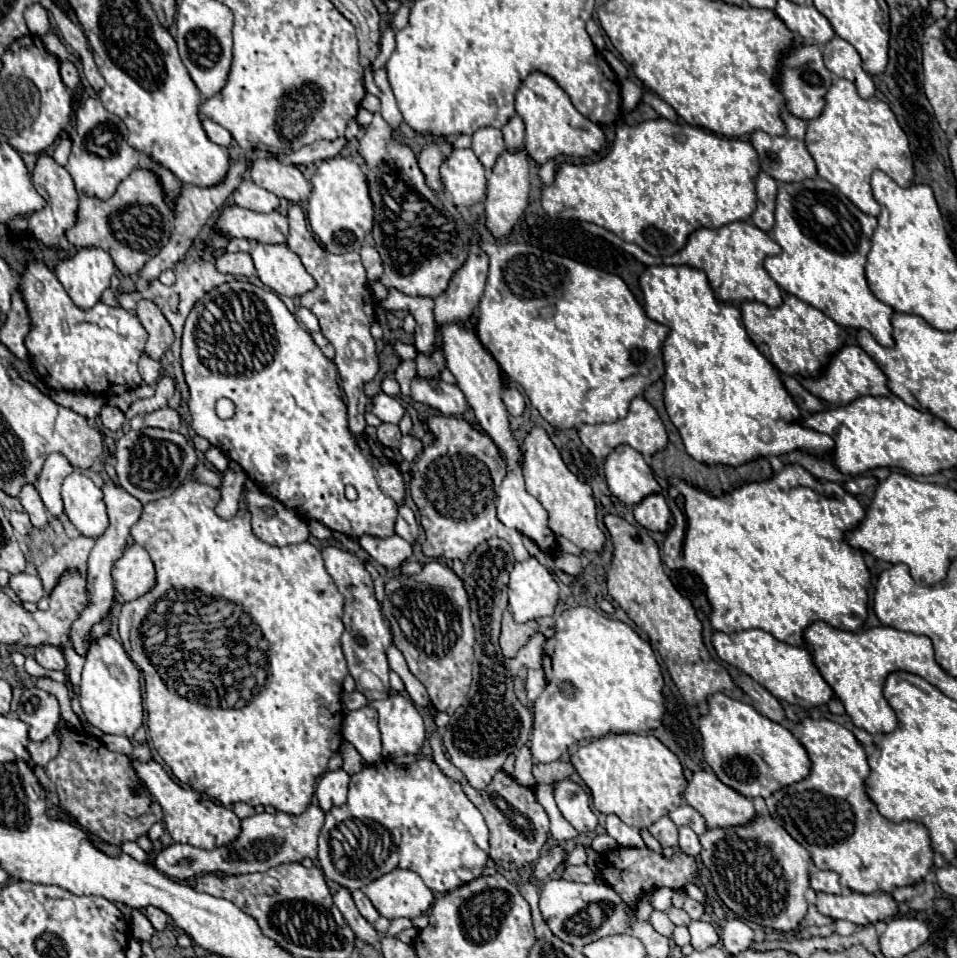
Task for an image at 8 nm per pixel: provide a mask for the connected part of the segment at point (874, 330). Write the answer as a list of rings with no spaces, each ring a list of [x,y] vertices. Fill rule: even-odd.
[[[820,177],[804,179],[800,183],[778,183],[774,209],[776,223],[770,233],[782,247],[782,253],[768,257],[764,267],[786,293],[824,311],[838,325],[866,329],[880,345],[892,347],[890,315],[894,311],[872,295],[864,279],[864,263],[870,251],[870,237],[876,229],[876,217],[862,213],[852,203],[846,205],[846,201],[844,195],[836,195],[830,183]],[[824,203],[830,203],[830,215],[820,219],[812,207]],[[832,203],[842,203],[844,215],[842,211],[836,211],[836,207],[832,211]]]

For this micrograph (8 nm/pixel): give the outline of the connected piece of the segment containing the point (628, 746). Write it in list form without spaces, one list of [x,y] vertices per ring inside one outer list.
[[[618,733],[594,739],[570,755],[580,779],[592,793],[594,807],[604,815],[618,815],[626,825],[646,829],[682,801],[686,777],[678,757],[654,735]]]

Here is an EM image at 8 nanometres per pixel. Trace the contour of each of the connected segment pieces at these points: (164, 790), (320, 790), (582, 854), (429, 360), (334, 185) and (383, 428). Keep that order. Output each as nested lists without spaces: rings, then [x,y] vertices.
[[[128,755],[128,757],[130,757],[130,763],[132,763],[136,775],[146,783],[146,789],[150,791],[152,799],[162,807],[164,827],[176,843],[188,843],[188,845],[202,847],[202,849],[214,849],[214,847],[226,845],[238,837],[240,819],[230,807],[214,803],[206,795],[174,783],[170,779],[170,775],[162,769],[162,765],[156,763],[154,759],[138,761],[134,755]]]
[[[342,767],[336,771],[326,771],[316,787],[316,797],[320,807],[328,811],[334,805],[342,805],[346,801],[348,783],[350,783],[350,775]]]
[[[578,845],[572,849],[572,853],[568,855],[568,865],[584,865],[586,863],[586,849],[584,845]]]
[[[440,335],[436,337],[436,351],[434,351],[434,355],[426,357],[426,355],[418,353],[416,363],[418,363],[418,375],[420,377],[426,377],[426,379],[438,377],[438,371],[444,367],[444,355],[442,355],[442,349],[440,349]]]
[[[344,157],[326,159],[318,165],[310,183],[312,193],[308,199],[308,223],[318,241],[322,243],[322,247],[326,247],[326,251],[336,255],[358,251],[364,243],[364,235],[372,229],[372,213],[374,213],[362,169],[354,161]]]
[[[382,423],[378,427],[378,441],[384,445],[384,447],[398,447],[400,445],[400,429],[398,425],[392,425],[392,423]]]

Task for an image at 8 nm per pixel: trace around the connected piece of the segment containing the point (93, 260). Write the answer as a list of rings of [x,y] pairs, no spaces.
[[[100,247],[76,249],[72,257],[58,261],[54,269],[70,299],[82,309],[94,307],[100,301],[102,291],[110,287],[114,271],[110,255]]]

